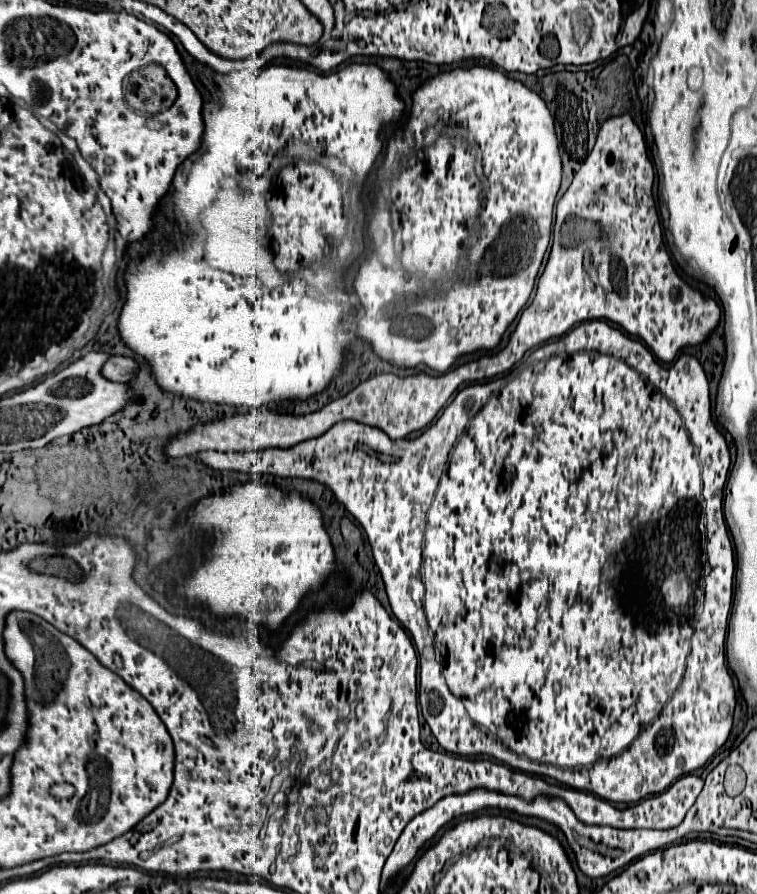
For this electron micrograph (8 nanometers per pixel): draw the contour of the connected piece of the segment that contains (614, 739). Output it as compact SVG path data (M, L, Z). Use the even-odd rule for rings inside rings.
M605 320L585 321L575 326L567 336L539 346L531 352L531 356L515 366L510 375L512 376L507 378L507 382L503 382L503 378L497 380L497 388L501 390L495 390L495 380L469 384L453 398L453 402L441 412L441 416L415 438L391 440L381 428L347 420L347 422L335 424L319 440L307 440L285 450L267 448L259 452L231 452L231 454L207 450L207 452L199 452L197 458L203 464L217 470L237 470L237 472L249 472L249 474L255 472L255 474L273 474L281 478L317 480L319 484L325 484L335 494L335 498L359 520L359 524L367 532L369 544L373 548L375 564L383 576L391 610L395 618L401 622L401 626L411 634L415 650L419 654L419 706L425 722L429 724L441 748L445 748L451 754L463 754L463 756L487 754L497 758L503 764L509 764L511 768L517 768L523 772L547 774L575 790L593 792L595 796L607 802L625 802L625 804L639 802L641 798L649 794L663 792L683 774L689 774L705 766L707 760L711 760L713 754L727 742L731 732L733 710L735 710L734 681L737 678L731 671L732 680L729 676L727 662L725 662L725 642L733 602L736 554L722 511L725 480L727 480L727 472L731 470L730 466L733 465L729 448L723 434L713 422L715 402L709 398L707 376L699 360L695 356L681 354L671 364L671 368L665 368L653 358L653 354L639 340L629 338L627 334L623 334L619 328L611 326ZM469 398L487 398L487 406L483 406L483 410L479 410L479 414L475 414L471 422L465 410L465 402ZM425 514L427 514L427 542L423 542ZM697 588L703 588L701 614L697 612L697 600L695 600L697 598L695 592L699 592Z

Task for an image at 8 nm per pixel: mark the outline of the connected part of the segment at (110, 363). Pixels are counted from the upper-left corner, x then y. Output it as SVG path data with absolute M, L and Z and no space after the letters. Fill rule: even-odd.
M113 356L103 364L101 376L111 382L127 382L129 378L135 376L135 370L137 370L137 362L133 358Z

